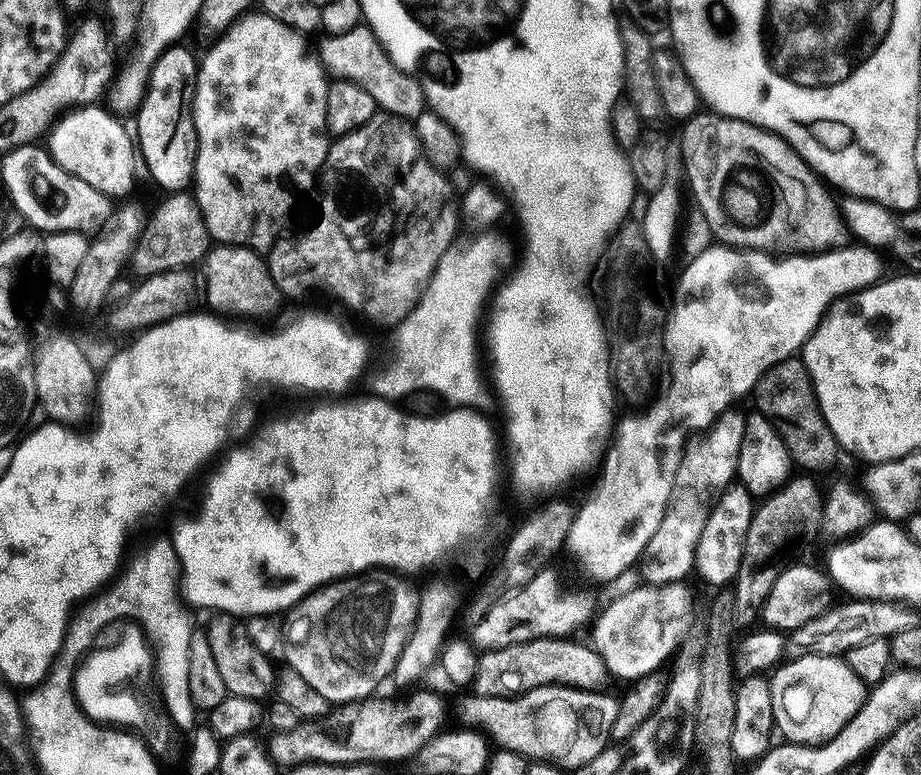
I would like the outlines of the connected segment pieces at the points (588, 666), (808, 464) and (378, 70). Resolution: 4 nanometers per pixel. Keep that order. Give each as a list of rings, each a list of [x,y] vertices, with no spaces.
[[[547,636],[530,642],[518,642],[514,646],[493,648],[475,661],[475,676],[470,684],[477,696],[521,696],[538,686],[564,684],[567,688],[600,690],[610,680],[610,673],[600,655],[587,643],[579,644],[576,638]]]
[[[803,359],[784,360],[781,364],[773,366],[770,371],[765,372],[763,378],[756,383],[755,396],[755,411],[761,412],[774,425],[776,433],[782,438],[789,456],[792,457],[793,465],[800,467],[801,464],[804,467],[801,469],[812,470],[808,468],[828,468],[835,462],[838,445],[826,418],[822,414],[812,379],[808,373],[808,367],[804,365]]]
[[[367,26],[346,30],[337,36],[325,35],[320,44],[318,59],[335,79],[358,82],[374,98],[377,109],[389,112],[391,116],[403,116],[412,122],[426,108],[424,87],[411,72],[404,72],[389,58],[380,40]]]

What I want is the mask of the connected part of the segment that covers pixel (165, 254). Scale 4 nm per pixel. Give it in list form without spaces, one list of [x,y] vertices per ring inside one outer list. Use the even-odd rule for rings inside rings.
[[[184,190],[166,198],[157,214],[153,218],[151,215],[132,251],[130,268],[132,266],[137,272],[137,277],[161,276],[168,271],[191,269],[191,264],[199,265],[210,251],[204,215],[200,213],[195,199]]]

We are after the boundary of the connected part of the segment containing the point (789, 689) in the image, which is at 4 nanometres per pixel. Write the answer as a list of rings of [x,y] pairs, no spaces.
[[[800,654],[797,660],[789,659],[775,669],[774,676],[780,680],[792,680],[775,697],[772,705],[772,719],[784,734],[785,741],[794,744],[815,746],[834,738],[860,713],[866,699],[866,686],[854,670],[850,670],[847,659],[836,654]]]

